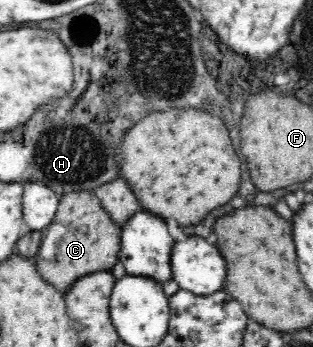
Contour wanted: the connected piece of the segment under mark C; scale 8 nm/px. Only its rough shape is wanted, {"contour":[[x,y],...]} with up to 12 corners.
{"contour":[[95,194],[61,197],[34,260],[65,296],[111,272],[121,228]]}

